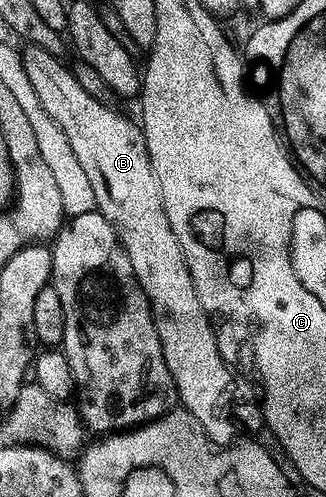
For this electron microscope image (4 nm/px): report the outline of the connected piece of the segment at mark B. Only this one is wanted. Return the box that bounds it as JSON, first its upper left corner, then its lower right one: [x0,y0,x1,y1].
[54,80,264,446]

